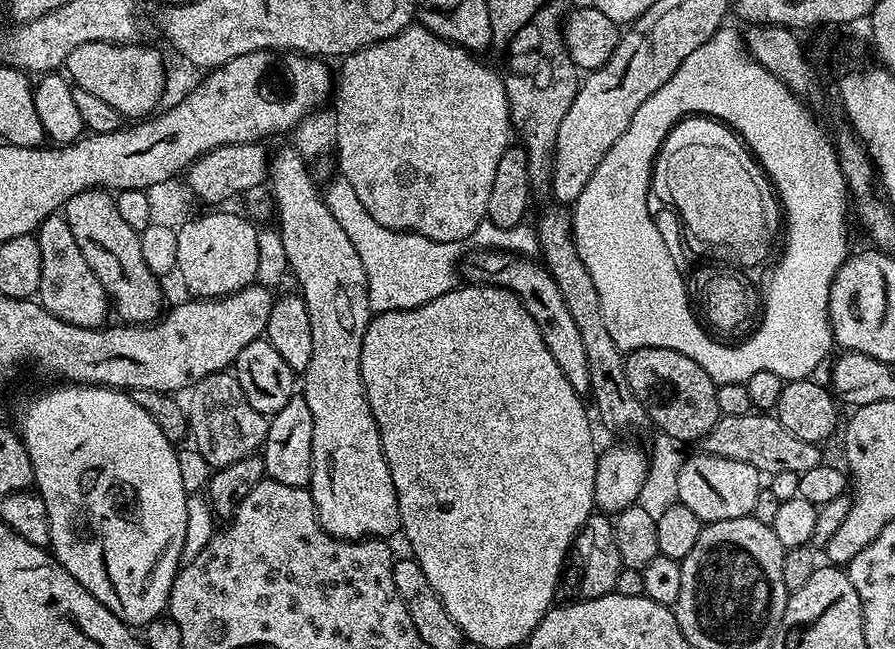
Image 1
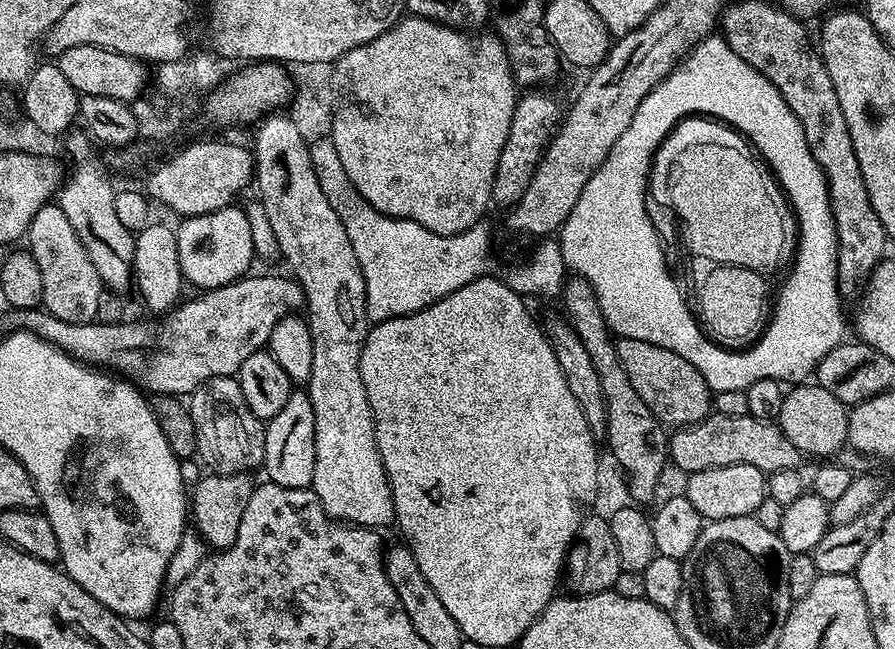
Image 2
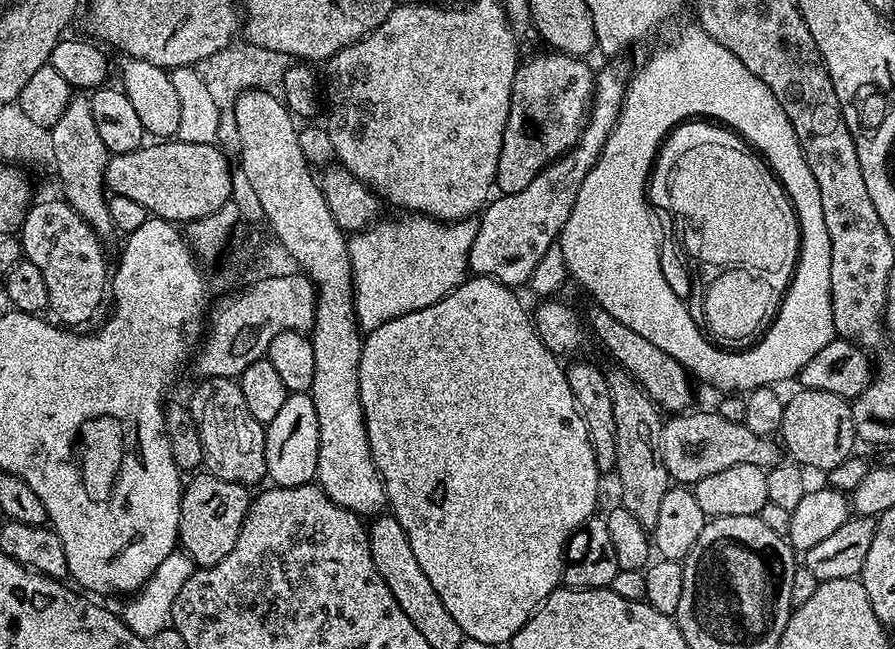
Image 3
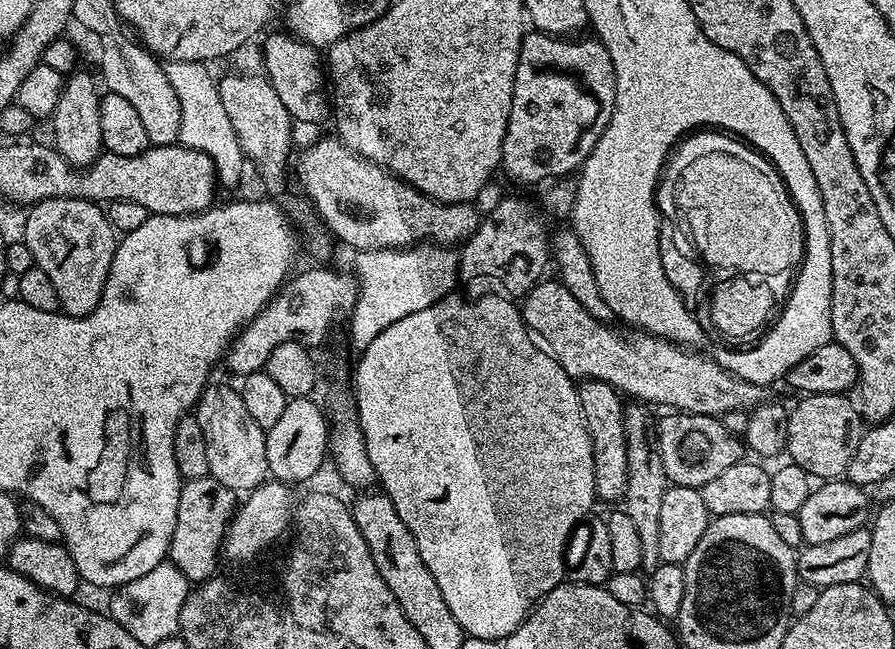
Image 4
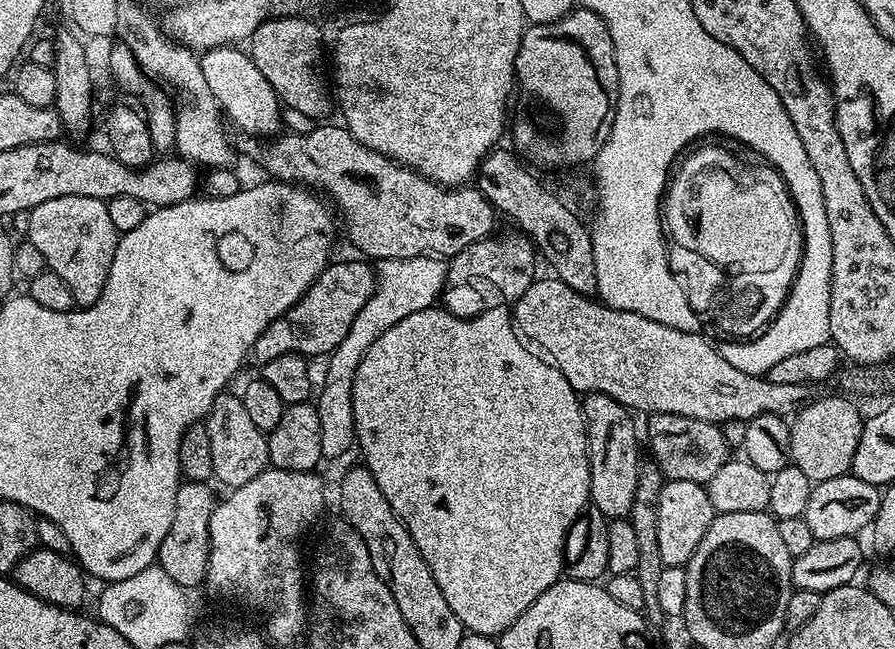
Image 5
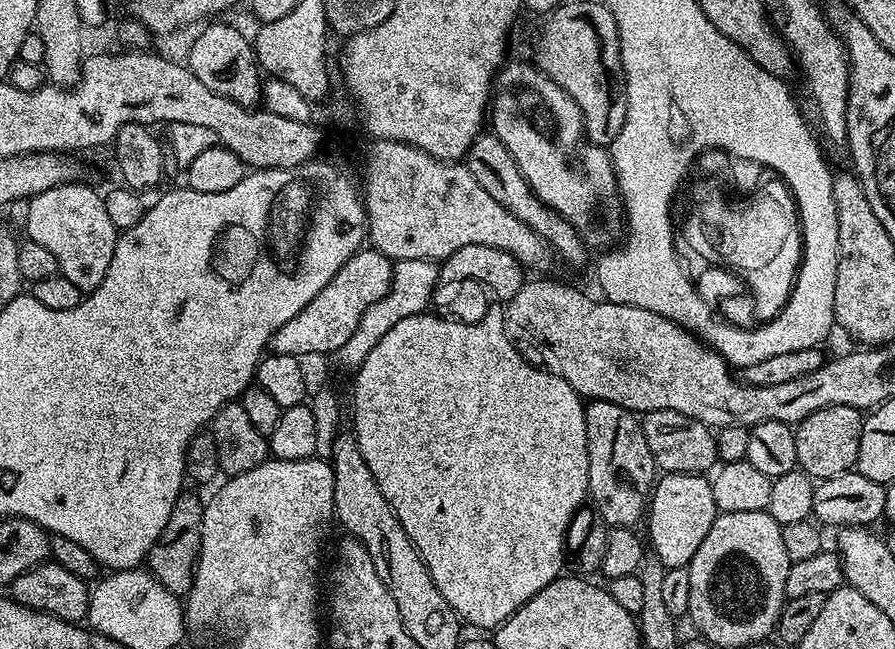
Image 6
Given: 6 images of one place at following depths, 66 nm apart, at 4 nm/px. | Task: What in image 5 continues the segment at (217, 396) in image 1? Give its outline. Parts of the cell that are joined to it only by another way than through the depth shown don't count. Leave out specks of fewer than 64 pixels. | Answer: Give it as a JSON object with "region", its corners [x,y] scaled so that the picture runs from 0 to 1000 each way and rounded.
{"region":[[[251,601],[235,626],[231,641],[226,652],[235,678],[235,704],[238,713],[237,732],[251,746],[251,753],[258,755],[279,743],[279,737],[288,737],[295,723],[301,720],[299,675],[296,666],[284,656],[279,636],[269,619],[267,609]]]}

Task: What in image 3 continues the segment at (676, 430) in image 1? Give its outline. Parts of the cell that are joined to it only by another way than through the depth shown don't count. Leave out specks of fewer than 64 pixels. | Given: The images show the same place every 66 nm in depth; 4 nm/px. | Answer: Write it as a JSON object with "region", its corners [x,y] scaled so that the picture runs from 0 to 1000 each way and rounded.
{"region":[[[663,467],[660,473],[657,493],[655,487],[660,516],[663,512],[675,529],[676,539],[684,542],[685,552],[688,553],[685,556],[708,581],[722,609],[746,638],[760,638],[772,630],[774,587],[769,569],[759,561],[752,549],[744,545],[744,539],[735,539],[731,527],[717,521],[717,515],[708,515],[704,502],[695,502],[695,496],[691,496],[686,484],[682,484],[673,470]]]}

